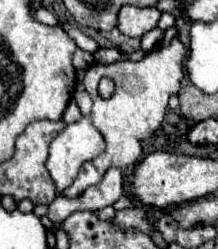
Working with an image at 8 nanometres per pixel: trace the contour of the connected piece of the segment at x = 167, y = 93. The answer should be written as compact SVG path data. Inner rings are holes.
M175 35L169 45L159 45L157 49L145 53L141 61L123 59L111 65L95 63L87 69L83 85L93 97L91 119L107 143L105 151L93 159L93 165L101 173L105 173L111 165L127 169L139 161L139 157L143 155L143 143L139 141L139 137L147 137L151 129L157 129L163 123L169 99L177 95L181 89L181 79L185 77L183 71L185 57L187 57L187 47ZM103 75L115 79L115 93L111 99L101 99L97 93L97 85Z

